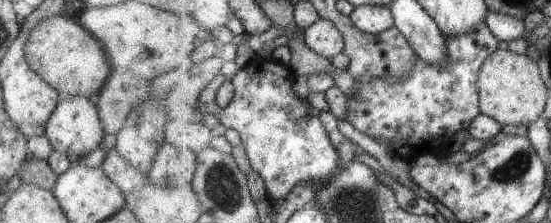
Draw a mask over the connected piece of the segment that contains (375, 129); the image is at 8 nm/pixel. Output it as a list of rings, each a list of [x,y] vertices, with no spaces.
[[[484,22],[475,32],[467,36],[447,38],[447,63],[434,65],[420,56],[413,59],[413,70],[407,76],[399,76],[394,80],[378,78],[371,82],[357,80],[357,95],[349,99],[348,121],[360,132],[381,141],[385,149],[392,155],[404,160],[415,160],[422,153],[430,153],[437,157],[450,152],[450,142],[460,129],[468,130],[472,122],[481,114],[481,95],[479,79],[484,62],[496,51],[500,40],[488,29]]]

